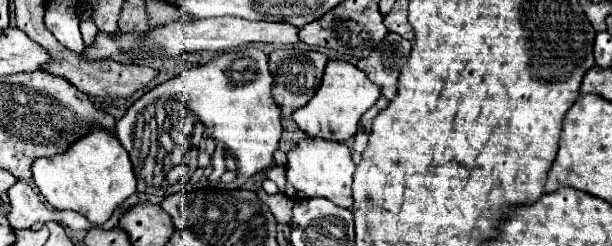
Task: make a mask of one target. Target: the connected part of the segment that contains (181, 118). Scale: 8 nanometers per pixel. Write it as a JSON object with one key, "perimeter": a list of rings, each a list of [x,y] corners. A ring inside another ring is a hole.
{"perimeter":[[[242,47],[236,51],[222,53],[206,65],[192,67],[142,95],[116,123],[116,137],[120,139],[122,147],[128,151],[132,159],[138,191],[168,197],[176,191],[194,191],[208,187],[238,189],[252,175],[270,169],[274,163],[274,151],[278,149],[282,137],[280,107],[274,103],[270,87],[272,75],[268,71],[266,53],[262,53],[256,47]],[[164,131],[174,139],[176,149],[172,155],[166,153],[166,149],[160,143],[160,135]],[[216,157],[224,159],[224,169],[234,169],[234,179],[230,183],[220,181],[220,173],[214,167]]]}

